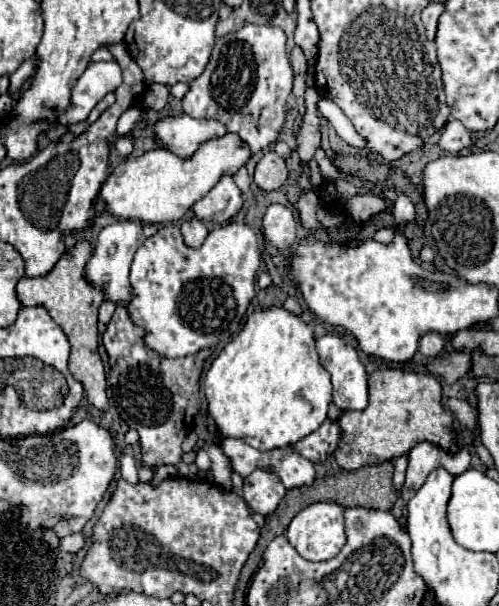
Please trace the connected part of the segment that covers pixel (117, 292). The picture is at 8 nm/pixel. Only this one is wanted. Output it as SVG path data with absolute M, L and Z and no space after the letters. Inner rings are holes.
M120 221L120 223L104 227L98 235L94 255L86 267L86 279L90 283L102 287L106 291L106 299L114 301L116 305L128 305L132 299L132 287L128 283L128 271L130 271L132 257L134 257L136 249L144 243L144 239L146 237L142 233L140 221Z

